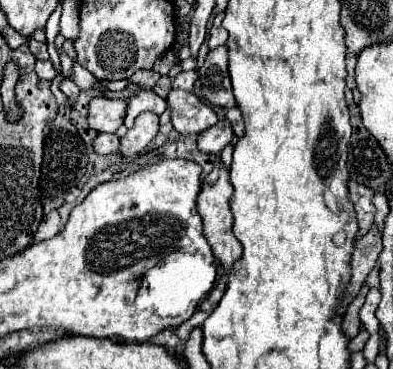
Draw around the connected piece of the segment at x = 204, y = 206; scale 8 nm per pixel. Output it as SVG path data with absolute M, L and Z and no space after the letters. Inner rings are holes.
M221 160L215 162L211 174L203 180L201 184L201 192L197 196L197 210L203 218L203 226L205 226L205 238L209 240L213 254L217 256L219 264L229 270L231 264L241 256L243 246L241 242L235 238L233 234L233 214L231 214L231 194L233 194L233 184L229 182L229 166L225 166Z

